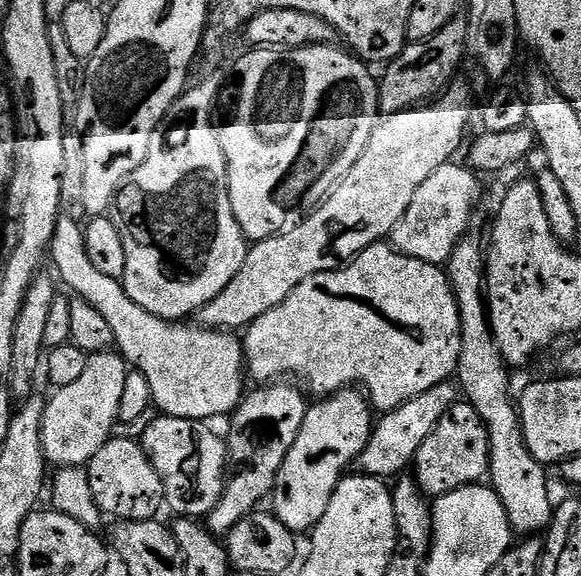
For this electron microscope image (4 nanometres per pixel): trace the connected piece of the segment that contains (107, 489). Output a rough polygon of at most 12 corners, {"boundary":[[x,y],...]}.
{"boundary":[[112,436],[86,467],[108,519],[160,517],[166,490],[142,441]]}

